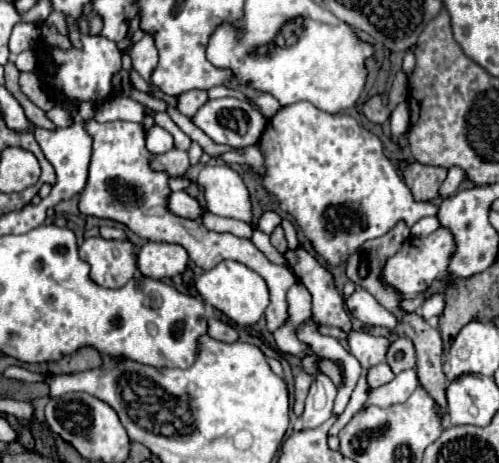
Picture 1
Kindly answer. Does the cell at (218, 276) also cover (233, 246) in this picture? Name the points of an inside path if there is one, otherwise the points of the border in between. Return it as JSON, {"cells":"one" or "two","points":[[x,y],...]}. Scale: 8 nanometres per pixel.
{"cells":"two","points":[[203,271],[212,270],[214,266],[218,266],[224,260],[235,260],[260,274],[268,285],[270,297],[269,306],[264,314],[265,318]]}

